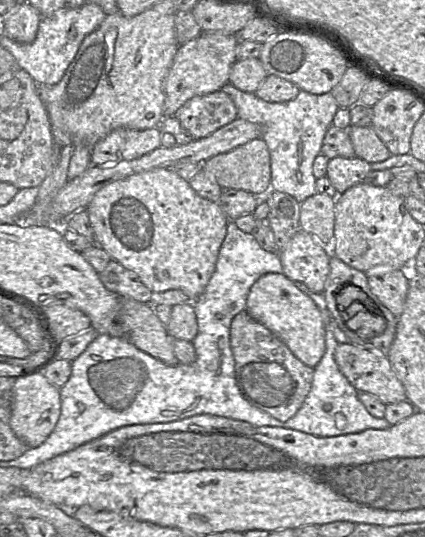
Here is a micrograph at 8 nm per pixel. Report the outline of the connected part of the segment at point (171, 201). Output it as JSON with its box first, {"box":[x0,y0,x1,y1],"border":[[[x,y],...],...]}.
{"box":[86,168,230,302],"border":[[[157,168],[113,181],[101,188],[94,195],[86,209],[95,232],[96,244],[101,246],[113,260],[119,262],[126,269],[135,272],[145,286],[153,293],[178,289],[187,295],[190,302],[194,302],[204,292],[215,271],[219,250],[226,237],[227,226],[230,221],[217,202],[212,202],[198,195],[190,186],[189,182],[180,177],[172,168]]]}

